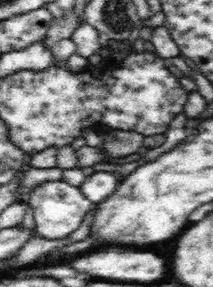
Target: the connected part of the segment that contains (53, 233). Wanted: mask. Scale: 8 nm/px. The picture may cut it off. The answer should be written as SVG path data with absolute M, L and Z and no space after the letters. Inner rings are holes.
M48 180L30 187L28 199L25 202L32 208L34 230L46 239L62 239L66 237L66 233L76 231L88 212L96 207L95 203L84 197L79 187L62 180Z

